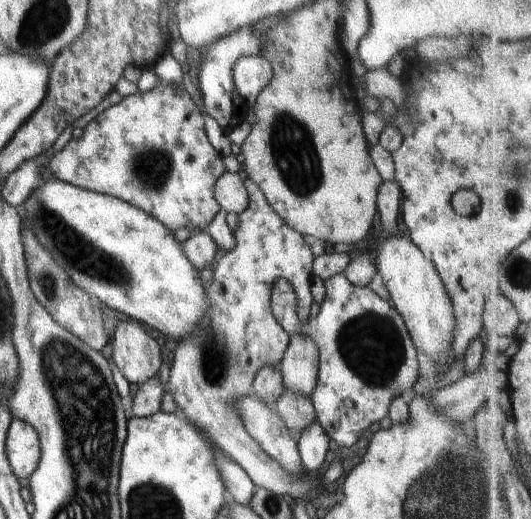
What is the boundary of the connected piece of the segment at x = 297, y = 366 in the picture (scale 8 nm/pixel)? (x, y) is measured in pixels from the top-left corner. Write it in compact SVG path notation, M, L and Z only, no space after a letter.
M294 334L281 359L284 388L303 393L311 399L319 370L319 351L310 336Z

